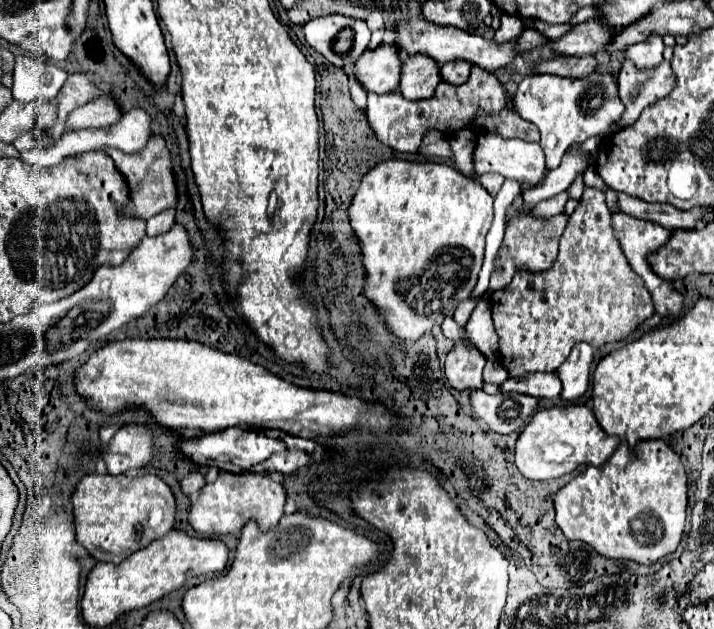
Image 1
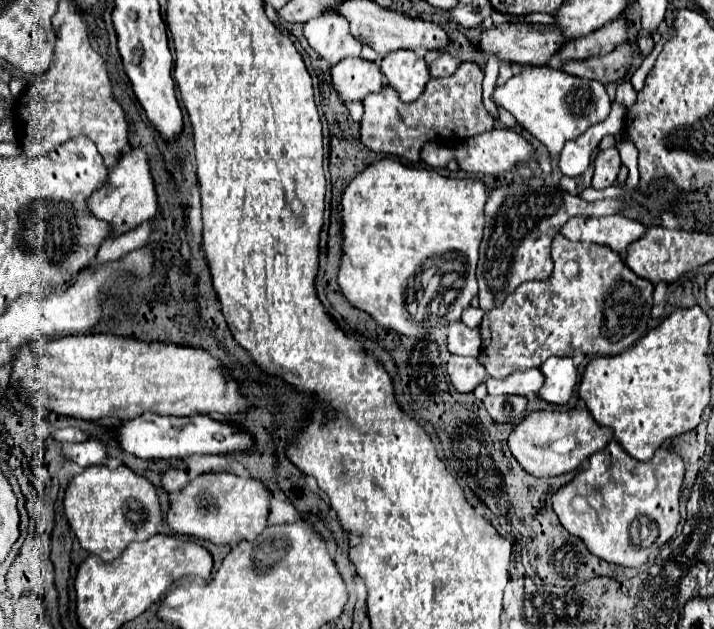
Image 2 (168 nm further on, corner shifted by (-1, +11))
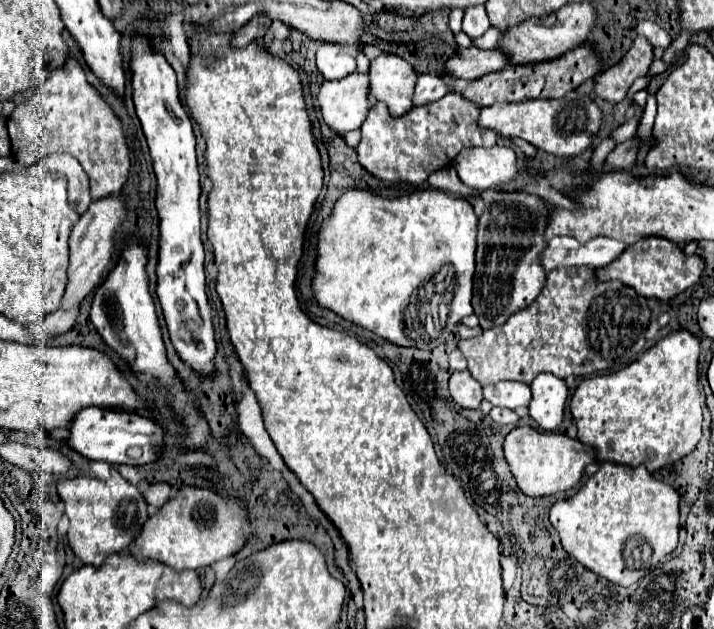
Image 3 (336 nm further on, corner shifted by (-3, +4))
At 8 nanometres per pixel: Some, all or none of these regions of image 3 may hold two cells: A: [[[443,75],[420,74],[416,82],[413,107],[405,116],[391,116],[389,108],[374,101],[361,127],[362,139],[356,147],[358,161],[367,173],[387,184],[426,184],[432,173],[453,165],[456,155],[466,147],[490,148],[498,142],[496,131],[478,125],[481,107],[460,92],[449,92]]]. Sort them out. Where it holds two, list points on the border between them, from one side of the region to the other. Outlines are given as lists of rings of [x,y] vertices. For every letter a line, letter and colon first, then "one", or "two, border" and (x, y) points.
A: two, border (448, 92), (434, 101), (413, 107)

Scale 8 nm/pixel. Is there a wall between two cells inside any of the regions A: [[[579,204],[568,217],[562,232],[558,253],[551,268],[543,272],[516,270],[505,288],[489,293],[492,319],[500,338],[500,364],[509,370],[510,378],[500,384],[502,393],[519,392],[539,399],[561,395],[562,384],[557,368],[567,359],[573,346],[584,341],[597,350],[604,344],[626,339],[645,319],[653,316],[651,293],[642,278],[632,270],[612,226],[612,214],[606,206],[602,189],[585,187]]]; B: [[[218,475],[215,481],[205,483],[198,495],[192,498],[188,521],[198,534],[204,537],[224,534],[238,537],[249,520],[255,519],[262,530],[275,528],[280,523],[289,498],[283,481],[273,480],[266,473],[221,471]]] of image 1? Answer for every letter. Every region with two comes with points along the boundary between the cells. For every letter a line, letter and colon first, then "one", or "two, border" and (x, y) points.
A: two, border (556, 371), (533, 370), (520, 376), (510, 377)
B: one

